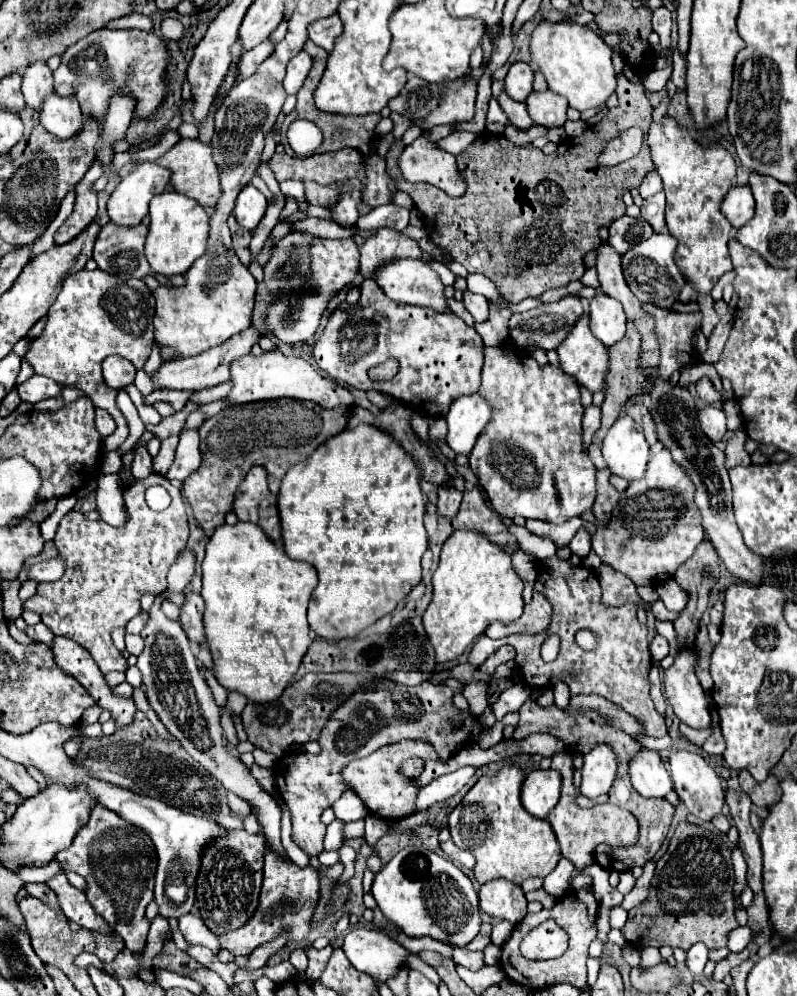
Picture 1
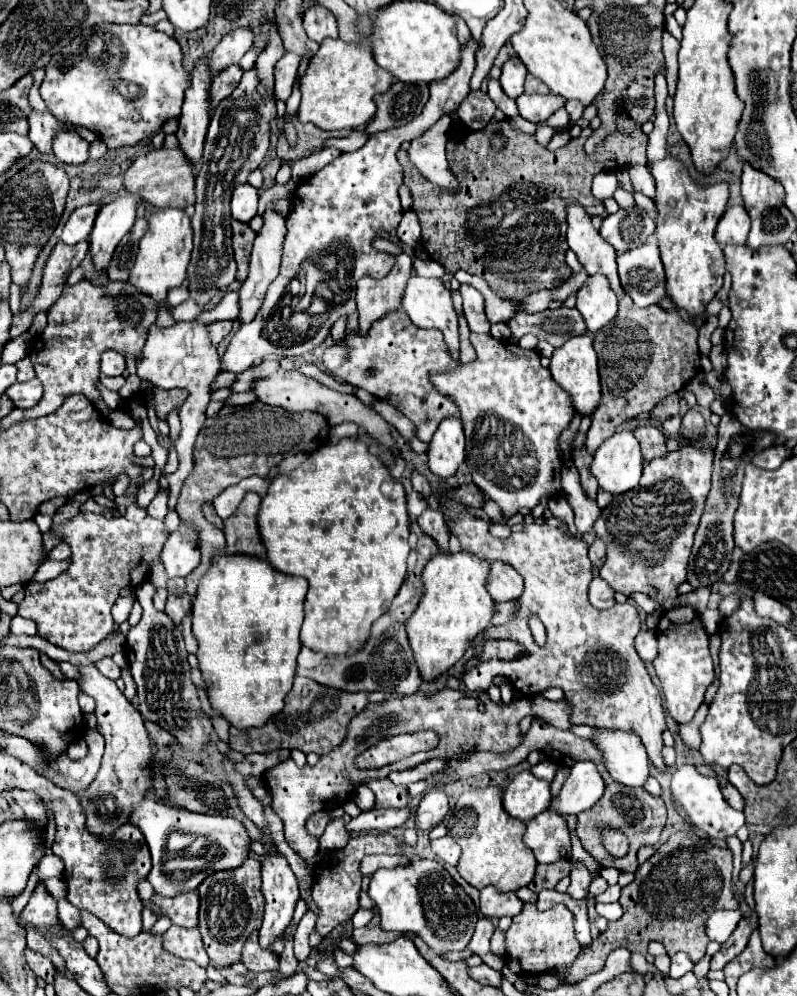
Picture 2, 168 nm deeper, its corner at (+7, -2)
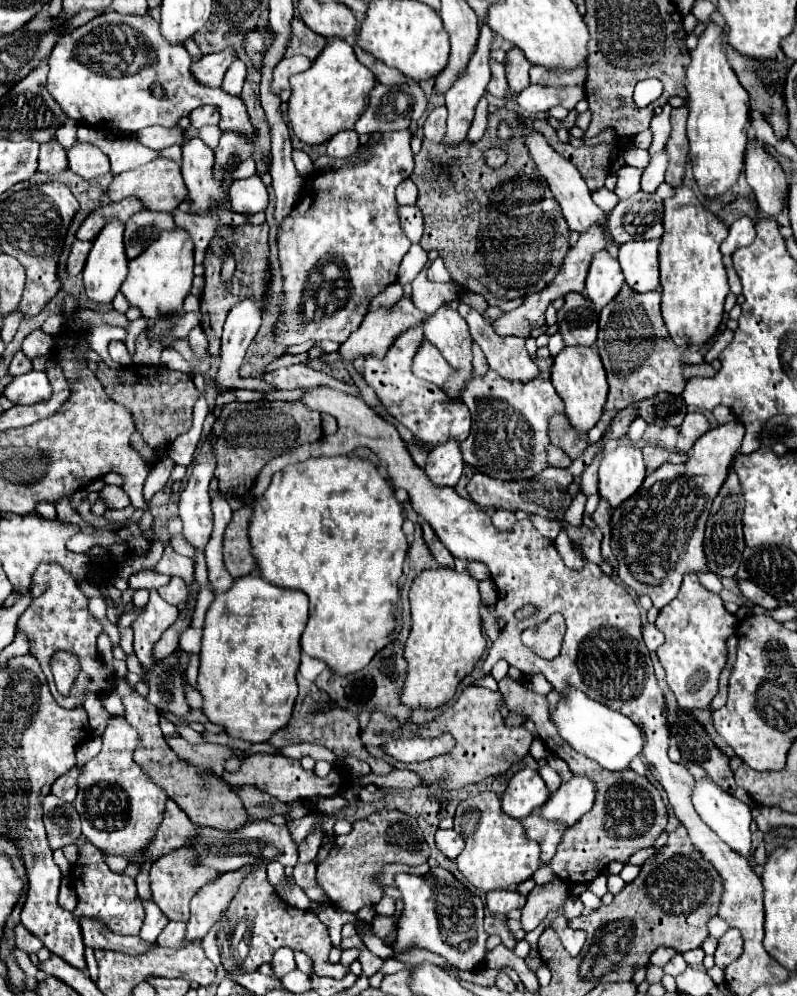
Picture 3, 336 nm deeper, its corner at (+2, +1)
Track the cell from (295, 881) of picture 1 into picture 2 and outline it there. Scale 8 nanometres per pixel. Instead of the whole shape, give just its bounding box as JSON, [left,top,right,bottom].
[242,932,279,973]

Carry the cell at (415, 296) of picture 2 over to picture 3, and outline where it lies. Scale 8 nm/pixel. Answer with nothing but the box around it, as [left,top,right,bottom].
[423,307,473,401]

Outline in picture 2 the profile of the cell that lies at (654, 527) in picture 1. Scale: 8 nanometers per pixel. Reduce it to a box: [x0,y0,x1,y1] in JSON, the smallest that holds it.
[596,446,712,604]

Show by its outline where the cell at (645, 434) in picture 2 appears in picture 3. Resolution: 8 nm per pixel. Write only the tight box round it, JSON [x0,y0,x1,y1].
[643,445,687,471]

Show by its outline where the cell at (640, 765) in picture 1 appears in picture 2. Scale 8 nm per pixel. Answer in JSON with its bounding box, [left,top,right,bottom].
[592,728,650,788]

